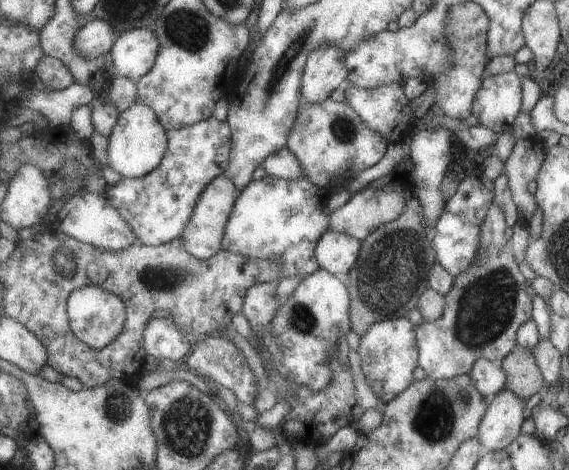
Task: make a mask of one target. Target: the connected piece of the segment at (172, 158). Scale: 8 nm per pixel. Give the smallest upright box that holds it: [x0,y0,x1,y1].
[106,116,233,246]

